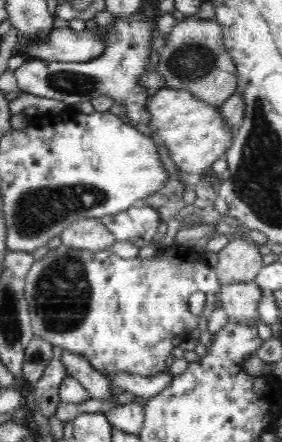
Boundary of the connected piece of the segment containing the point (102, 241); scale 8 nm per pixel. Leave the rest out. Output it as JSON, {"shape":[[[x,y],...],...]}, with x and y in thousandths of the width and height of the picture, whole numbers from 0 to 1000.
{"shape":[[[294,493],[216,525],[216,548],[234,559],[326,563],[390,561],[415,543],[351,493]]]}

